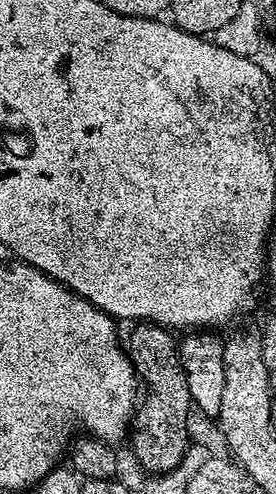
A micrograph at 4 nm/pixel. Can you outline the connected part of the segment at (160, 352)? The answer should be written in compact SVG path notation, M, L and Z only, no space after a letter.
M145 321L136 322L130 328L131 335L128 338L126 335L125 349L136 374L139 375L140 383L145 387L145 393L142 395L141 404L135 407L133 421L129 427L129 443L131 442L131 450L135 453L136 460L148 470L149 475L156 476L177 468L186 454L189 445L187 417L193 414L189 384L185 384L185 372L181 368L179 343L176 335L168 327Z

